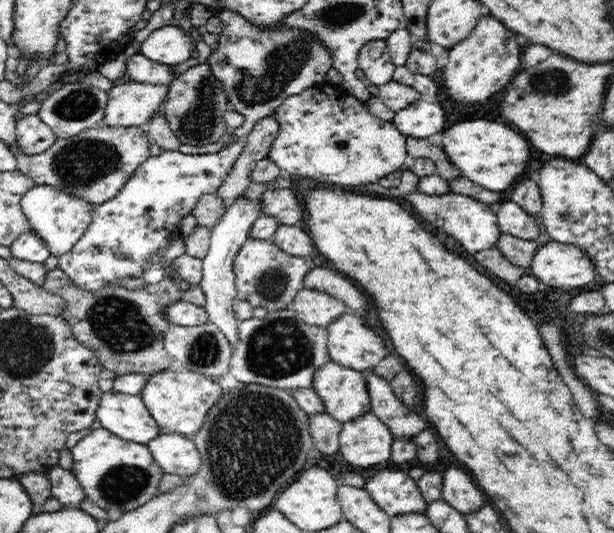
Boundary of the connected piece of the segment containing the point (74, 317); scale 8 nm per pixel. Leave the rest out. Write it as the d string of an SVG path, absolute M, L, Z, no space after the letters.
M57 267L47 271L43 287L63 298L61 316L69 322L73 337L95 353L104 372L114 377L128 374L149 376L170 365L173 357L165 349L164 334L172 325L165 320L163 309L175 301L181 301L184 295L179 290L179 280L171 271L168 270L159 283L146 284L140 289L117 283L104 285L101 289L85 290Z

